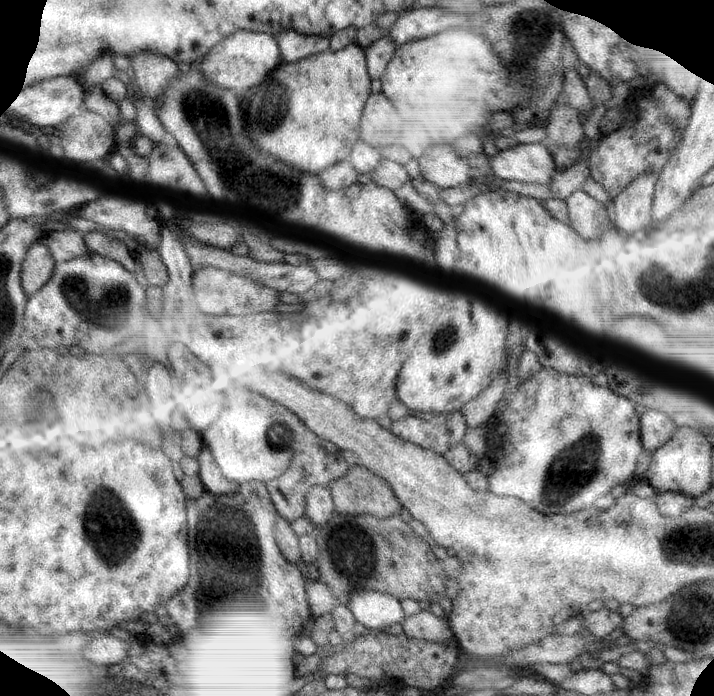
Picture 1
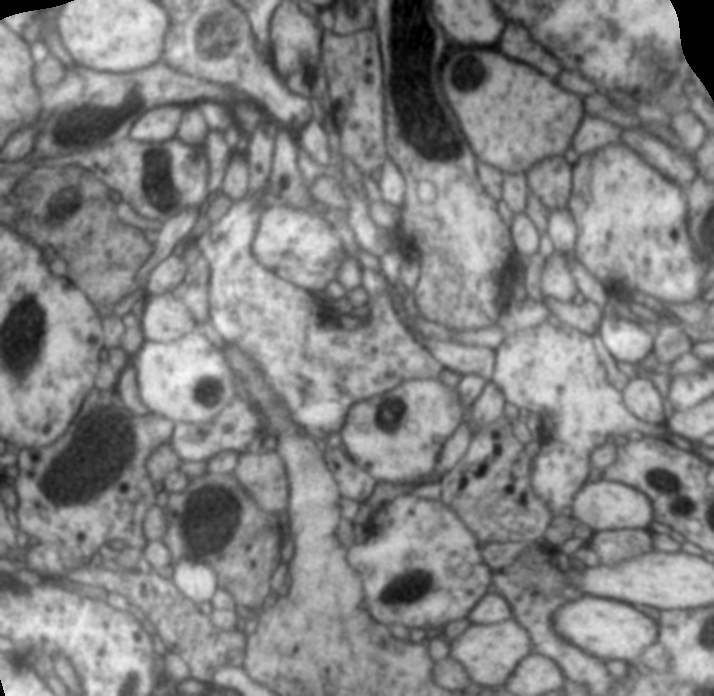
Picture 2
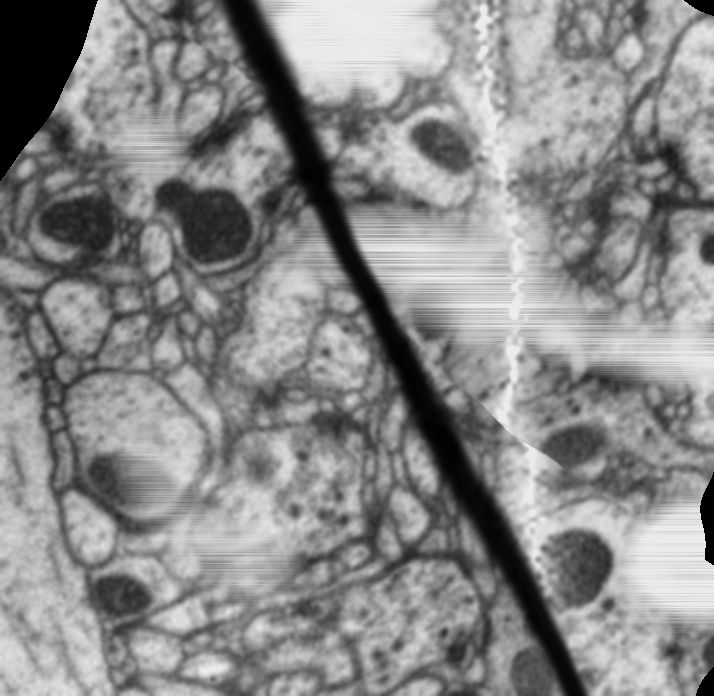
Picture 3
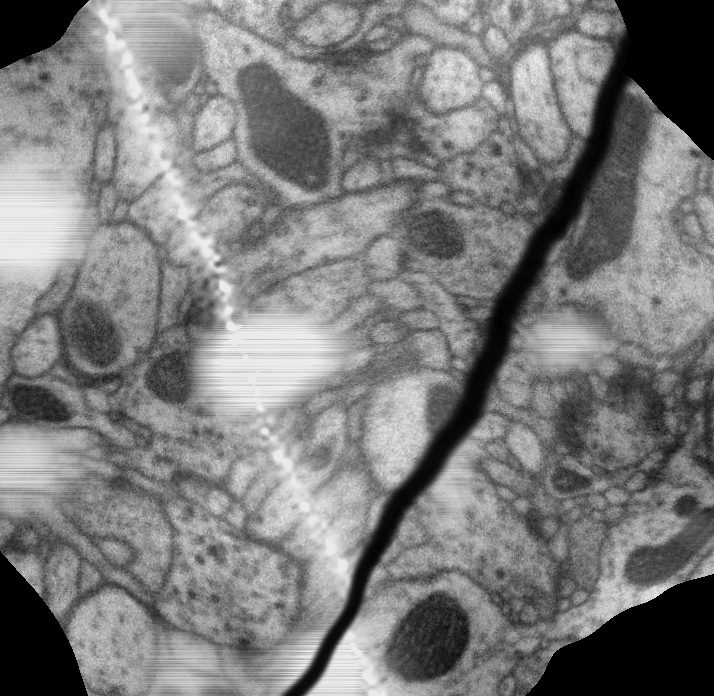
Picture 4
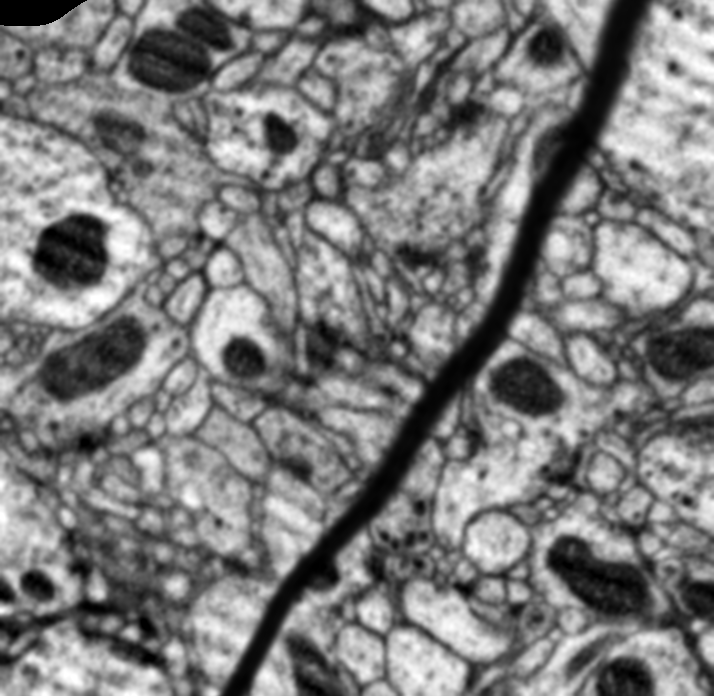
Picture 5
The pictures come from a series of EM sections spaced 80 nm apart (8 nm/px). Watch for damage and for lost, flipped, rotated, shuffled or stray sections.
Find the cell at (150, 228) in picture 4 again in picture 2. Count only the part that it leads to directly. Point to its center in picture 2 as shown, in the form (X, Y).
(551, 184)

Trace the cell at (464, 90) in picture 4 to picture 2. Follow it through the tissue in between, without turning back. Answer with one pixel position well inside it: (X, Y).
(606, 505)

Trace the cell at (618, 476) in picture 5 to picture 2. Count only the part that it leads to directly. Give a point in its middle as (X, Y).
(642, 400)

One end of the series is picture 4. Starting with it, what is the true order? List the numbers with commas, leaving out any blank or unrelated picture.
4, 3, 5, 1, 2

